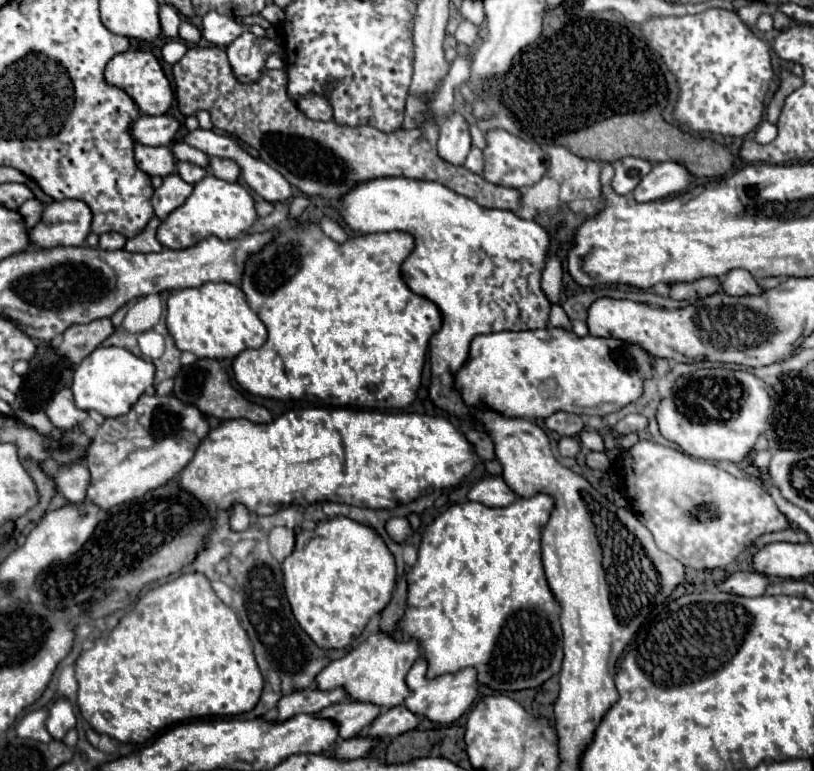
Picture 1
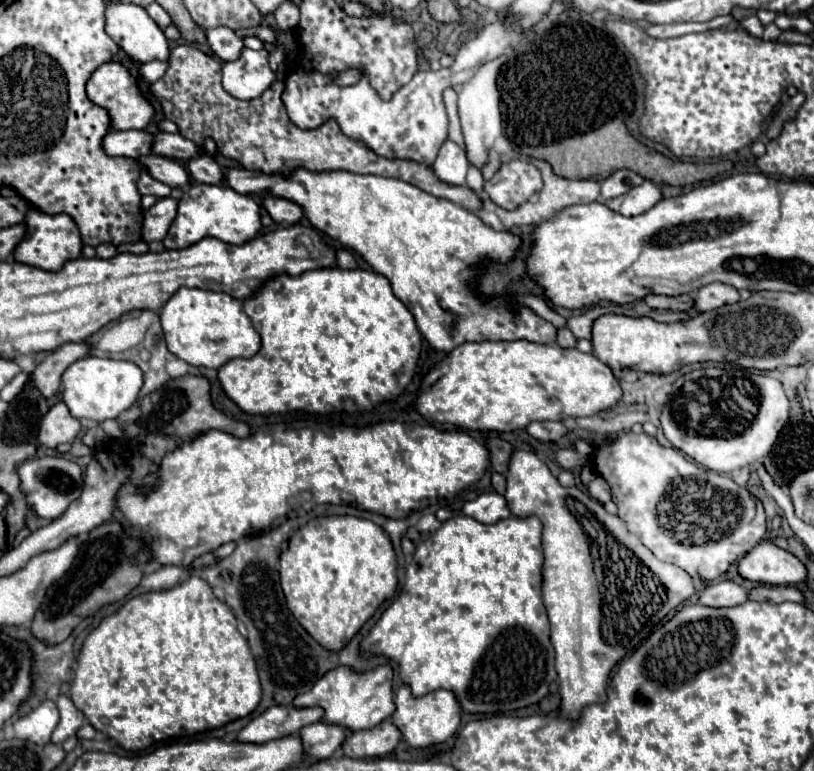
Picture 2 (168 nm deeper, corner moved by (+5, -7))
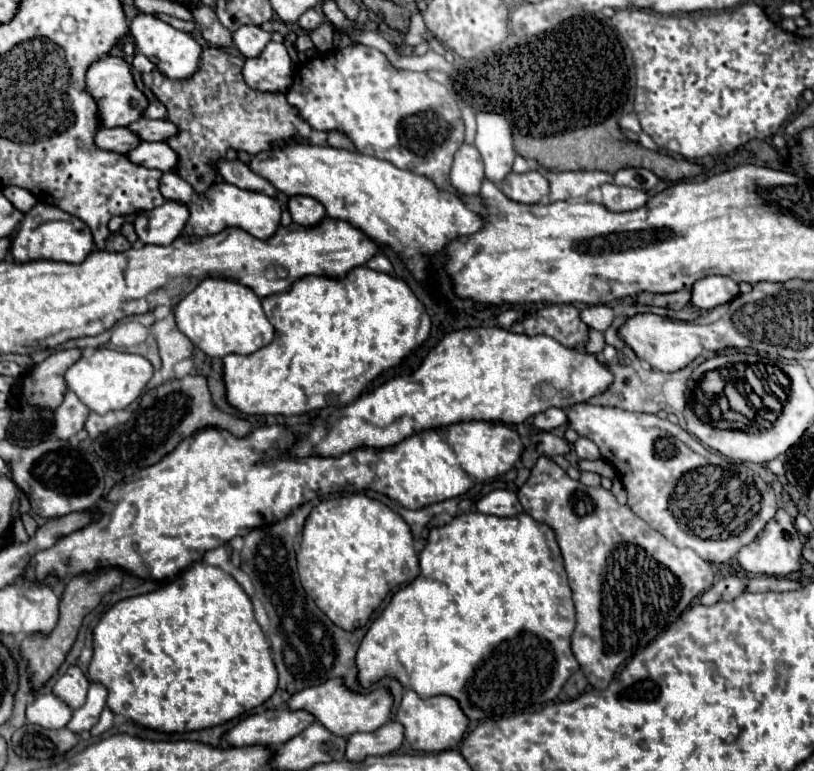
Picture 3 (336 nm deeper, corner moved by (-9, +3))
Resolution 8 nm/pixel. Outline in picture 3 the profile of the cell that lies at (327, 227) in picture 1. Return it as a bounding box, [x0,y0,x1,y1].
[366,253,394,275]

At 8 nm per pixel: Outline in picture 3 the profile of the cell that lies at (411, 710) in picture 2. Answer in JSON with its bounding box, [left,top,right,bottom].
[398,691,468,751]

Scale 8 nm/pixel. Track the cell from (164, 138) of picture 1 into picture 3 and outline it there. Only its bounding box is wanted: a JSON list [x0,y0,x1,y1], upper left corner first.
[96,127,142,153]

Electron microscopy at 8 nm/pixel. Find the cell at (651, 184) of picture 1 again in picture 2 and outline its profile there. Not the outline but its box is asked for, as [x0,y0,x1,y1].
[608,181,662,217]

